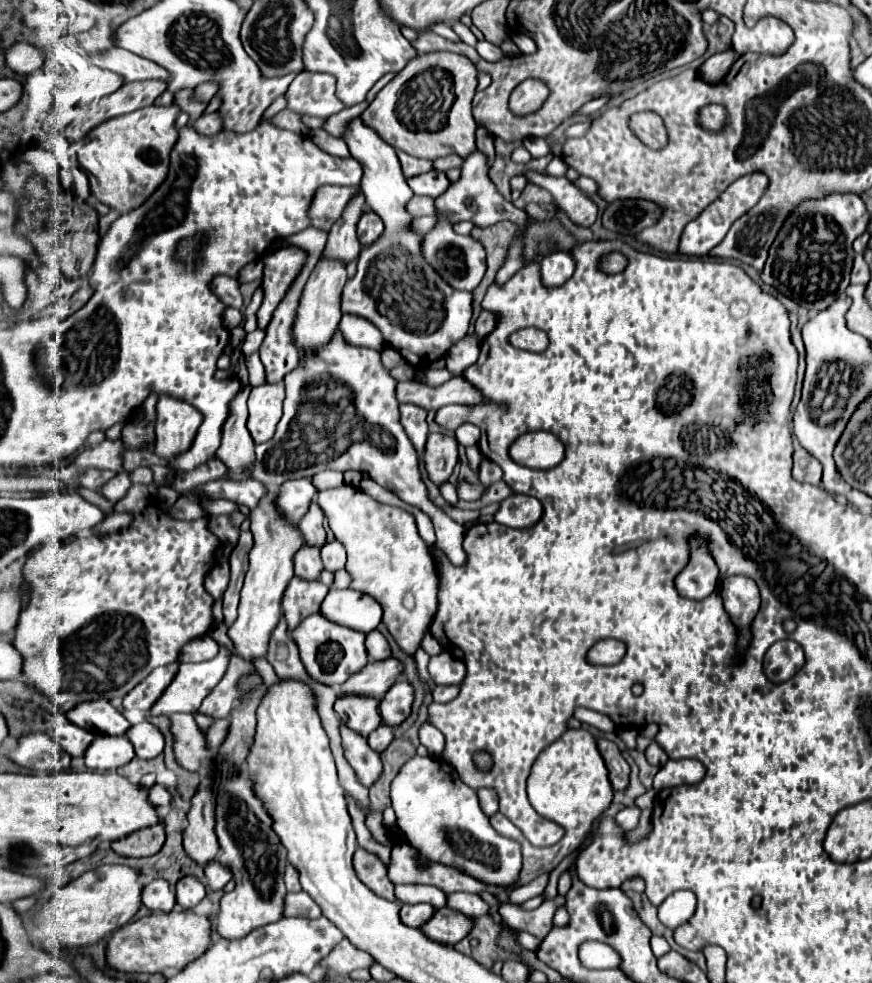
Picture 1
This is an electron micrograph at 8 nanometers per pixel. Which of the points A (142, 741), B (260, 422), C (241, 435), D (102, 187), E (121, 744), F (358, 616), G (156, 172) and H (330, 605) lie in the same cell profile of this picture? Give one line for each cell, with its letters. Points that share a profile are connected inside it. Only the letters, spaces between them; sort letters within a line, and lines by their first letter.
A
B
C
D G
E
F H

